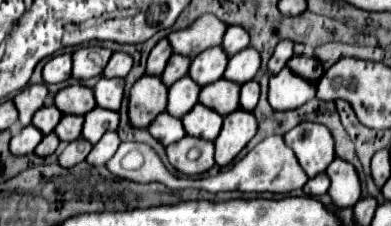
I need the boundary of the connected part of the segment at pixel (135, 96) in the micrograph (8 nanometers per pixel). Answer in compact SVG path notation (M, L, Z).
M142 76L130 90L128 116L136 128L146 128L160 112L166 110L168 88L160 76Z

